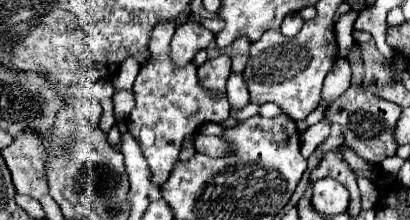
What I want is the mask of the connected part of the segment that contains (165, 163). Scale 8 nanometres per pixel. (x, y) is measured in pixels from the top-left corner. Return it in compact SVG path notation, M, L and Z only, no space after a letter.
M170 22L158 24L154 28L150 36L152 62L144 64L138 72L138 78L134 82L134 100L138 98L138 102L130 112L126 123L128 131L136 140L139 134L142 134L140 131L143 126L144 136L152 136L150 140L144 142L144 156L148 160L152 178L160 186L164 184L164 180L168 180L184 140L196 136L204 122L224 122L230 116L230 106L226 96L214 100L212 96L208 96L208 92L204 92L204 88L198 86L198 70L192 62L178 70L172 68L172 62L168 58L168 48L174 32L176 28Z

